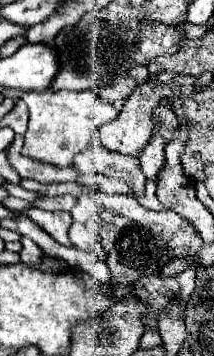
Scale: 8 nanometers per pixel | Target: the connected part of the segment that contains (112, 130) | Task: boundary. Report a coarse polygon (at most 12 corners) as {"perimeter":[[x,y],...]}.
{"perimeter":[[176,73],[150,75],[100,129],[106,149],[138,155]]}

